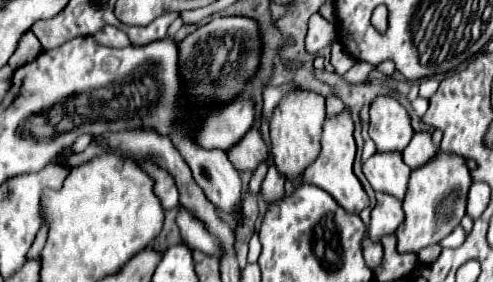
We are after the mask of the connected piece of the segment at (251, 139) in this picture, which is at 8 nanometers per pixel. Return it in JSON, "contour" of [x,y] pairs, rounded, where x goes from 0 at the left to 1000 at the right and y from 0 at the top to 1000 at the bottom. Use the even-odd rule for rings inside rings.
{"contour":[[[509,457],[481,514],[473,514],[469,535],[460,535],[460,557],[481,606],[513,606],[525,571],[542,564],[542,521],[529,493],[529,472]]]}

